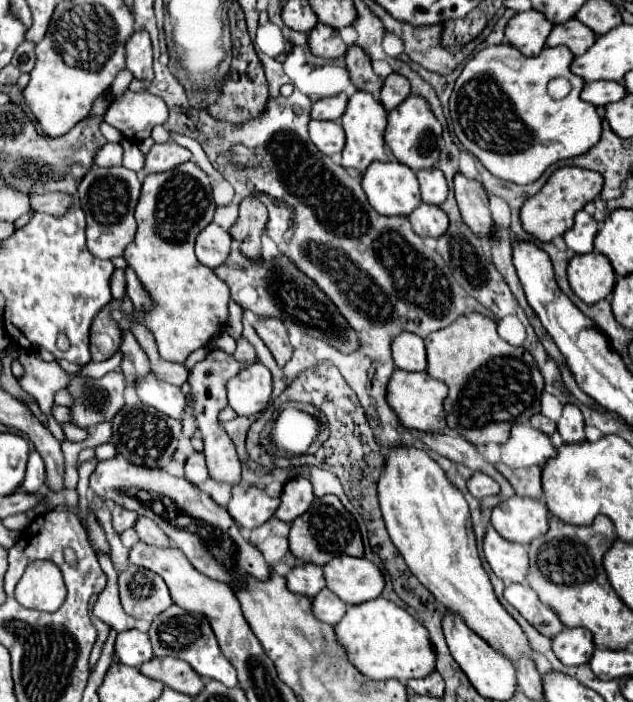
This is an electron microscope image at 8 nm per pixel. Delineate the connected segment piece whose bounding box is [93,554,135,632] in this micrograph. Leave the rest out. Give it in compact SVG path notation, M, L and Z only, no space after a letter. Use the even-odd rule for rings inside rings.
M99 554L99 564L103 568L103 572L107 574L109 582L107 588L99 594L99 600L93 608L93 614L103 620L105 624L109 624L113 630L121 632L121 630L129 630L135 626L135 620L131 616L127 616L123 612L123 606L119 602L119 592L117 592L117 572L109 560L109 556Z

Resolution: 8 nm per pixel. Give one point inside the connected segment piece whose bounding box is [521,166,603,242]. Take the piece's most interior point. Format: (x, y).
(549, 213)

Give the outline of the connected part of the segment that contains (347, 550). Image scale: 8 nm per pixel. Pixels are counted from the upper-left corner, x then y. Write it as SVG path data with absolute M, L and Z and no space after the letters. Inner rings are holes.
M329 494L329 496L317 498L309 506L309 510L303 516L299 516L299 520L293 520L291 532L289 532L289 550L301 562L325 566L331 558L341 554L363 556L363 540L351 512L339 502L337 496Z

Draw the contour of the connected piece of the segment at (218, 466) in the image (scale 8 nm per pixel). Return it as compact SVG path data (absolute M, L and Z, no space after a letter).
M239 336L237 340L237 348L233 354L227 354L225 350L221 348L213 348L205 360L197 362L191 370L189 370L189 386L191 386L191 392L189 392L189 398L191 398L191 408L193 408L193 416L195 416L195 422L197 422L197 428L201 432L201 438L203 438L203 444L205 444L205 460L207 460L207 468L209 468L209 474L213 480L217 482L227 482L227 484L237 484L241 482L241 468L239 468L239 458L237 458L237 452L235 452L235 446L229 438L229 434L223 430L221 422L219 422L219 412L227 406L227 382L237 376L243 368L249 368L251 364L257 362L257 354L255 354L255 348L249 344L249 340L245 336Z

